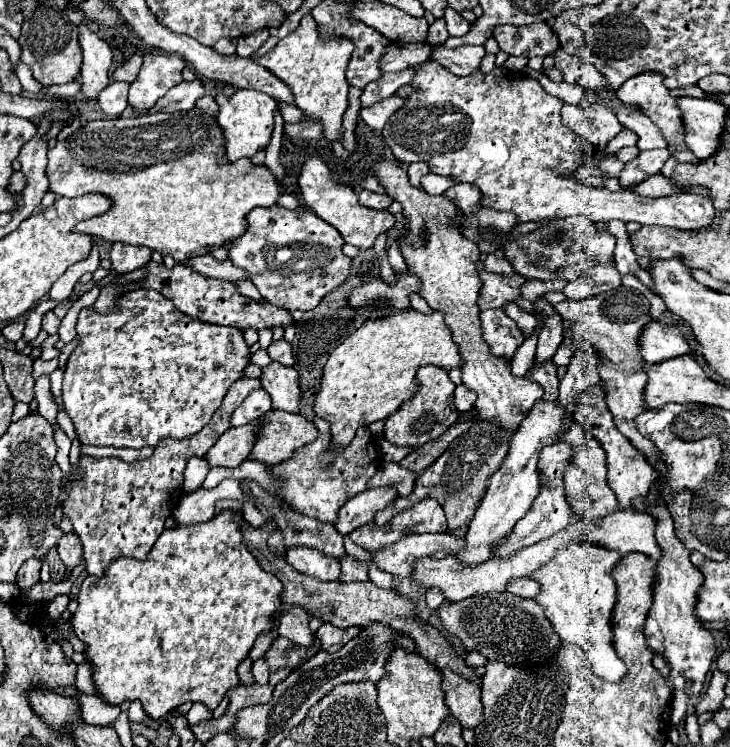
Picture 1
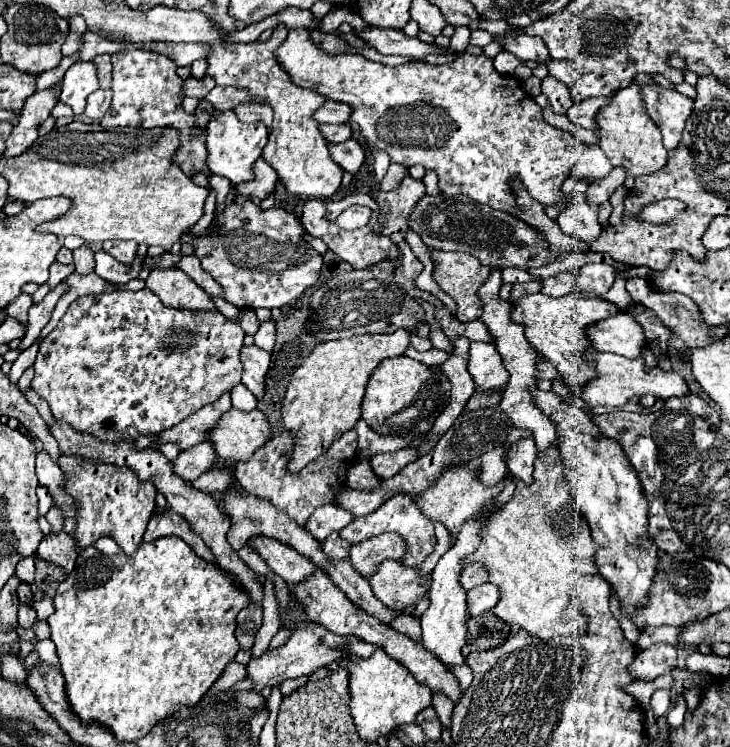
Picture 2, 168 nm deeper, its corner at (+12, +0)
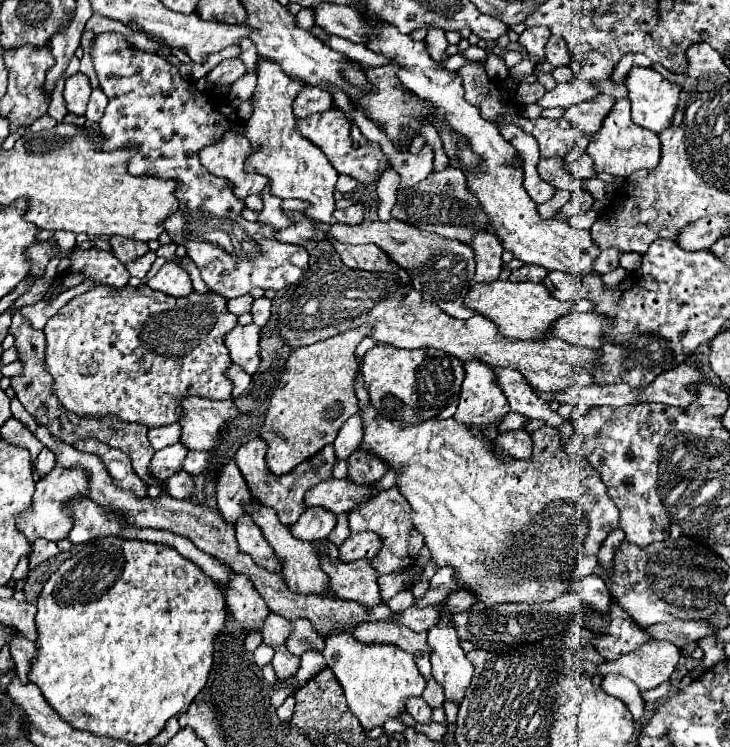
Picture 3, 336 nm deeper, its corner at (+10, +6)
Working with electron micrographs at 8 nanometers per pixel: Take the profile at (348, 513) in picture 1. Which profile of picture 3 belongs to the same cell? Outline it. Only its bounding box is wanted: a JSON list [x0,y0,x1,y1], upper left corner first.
[290,506,336,542]

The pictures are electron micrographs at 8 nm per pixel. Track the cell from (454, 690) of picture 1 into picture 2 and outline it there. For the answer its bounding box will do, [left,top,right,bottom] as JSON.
[292,570,462,704]

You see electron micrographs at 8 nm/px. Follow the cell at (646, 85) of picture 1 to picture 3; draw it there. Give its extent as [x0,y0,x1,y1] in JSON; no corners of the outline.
[588,98,660,178]

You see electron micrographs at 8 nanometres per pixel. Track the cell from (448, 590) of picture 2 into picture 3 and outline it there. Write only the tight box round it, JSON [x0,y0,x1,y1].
[428,604,474,704]

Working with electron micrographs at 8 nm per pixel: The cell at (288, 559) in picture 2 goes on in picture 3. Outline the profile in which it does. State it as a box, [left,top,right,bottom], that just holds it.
[234,514,282,572]

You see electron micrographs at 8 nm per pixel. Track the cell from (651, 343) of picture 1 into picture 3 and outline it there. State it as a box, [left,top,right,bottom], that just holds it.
[550,312,612,350]

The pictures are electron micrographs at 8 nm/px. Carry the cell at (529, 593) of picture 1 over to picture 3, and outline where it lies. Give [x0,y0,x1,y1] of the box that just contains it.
[444,590,476,614]

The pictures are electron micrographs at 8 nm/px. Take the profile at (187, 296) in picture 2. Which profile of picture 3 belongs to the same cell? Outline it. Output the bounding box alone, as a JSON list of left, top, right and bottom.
[146,262,192,296]

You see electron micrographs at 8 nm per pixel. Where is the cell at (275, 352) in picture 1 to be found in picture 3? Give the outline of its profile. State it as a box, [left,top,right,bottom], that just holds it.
[250,296,270,326]

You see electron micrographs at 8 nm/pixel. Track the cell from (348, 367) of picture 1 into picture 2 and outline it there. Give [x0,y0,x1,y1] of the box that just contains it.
[282,328,412,472]

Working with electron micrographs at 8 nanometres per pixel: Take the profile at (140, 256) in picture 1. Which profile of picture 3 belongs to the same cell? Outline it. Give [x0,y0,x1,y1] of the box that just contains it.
[110,236,148,264]

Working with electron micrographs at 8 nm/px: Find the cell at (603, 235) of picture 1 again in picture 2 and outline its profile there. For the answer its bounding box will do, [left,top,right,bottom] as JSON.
[556,192,602,244]

